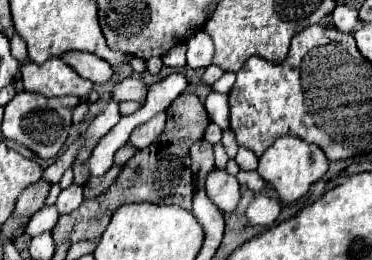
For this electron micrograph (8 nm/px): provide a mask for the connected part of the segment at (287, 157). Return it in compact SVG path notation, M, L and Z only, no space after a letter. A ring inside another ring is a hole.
M283 136L263 152L263 156L259 158L257 172L279 192L281 202L295 202L303 194L307 194L309 186L327 172L327 164L329 160L319 146L307 144L305 140L295 136Z

